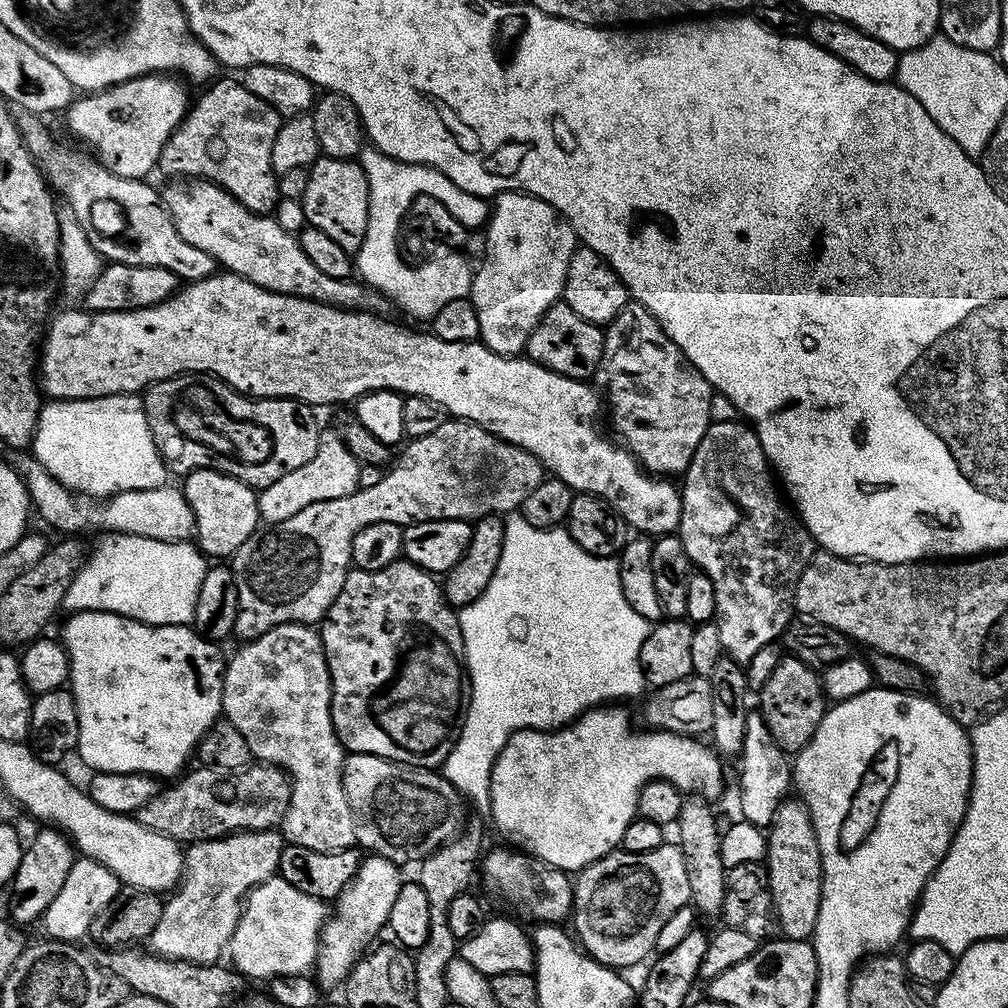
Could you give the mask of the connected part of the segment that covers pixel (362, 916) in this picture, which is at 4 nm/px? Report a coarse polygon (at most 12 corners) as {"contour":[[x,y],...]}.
{"contour":[[368,854],[334,901],[314,976],[343,985],[387,925],[401,869]]}

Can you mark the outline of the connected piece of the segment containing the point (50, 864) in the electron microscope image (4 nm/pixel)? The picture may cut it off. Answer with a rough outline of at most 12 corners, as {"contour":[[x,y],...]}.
{"contour":[[59,829],[21,851],[9,919],[41,919],[76,859]]}

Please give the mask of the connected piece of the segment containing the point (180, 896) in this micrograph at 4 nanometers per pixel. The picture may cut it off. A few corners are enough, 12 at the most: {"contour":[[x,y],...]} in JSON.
{"contour":[[279,831],[187,845],[150,937],[217,963],[248,893],[277,875]]}

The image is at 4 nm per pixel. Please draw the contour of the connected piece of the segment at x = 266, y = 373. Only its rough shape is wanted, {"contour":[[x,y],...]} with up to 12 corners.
{"contour":[[227,270],[42,336],[53,400],[211,374],[305,404],[398,392],[534,454],[640,534],[680,488],[602,400],[479,342]]}

